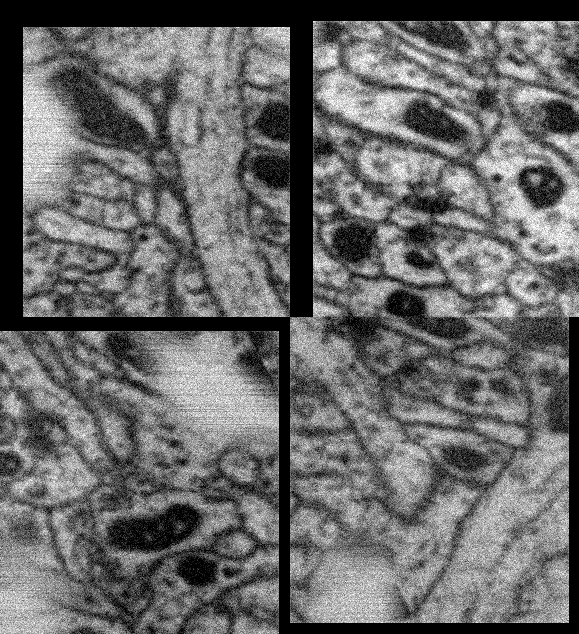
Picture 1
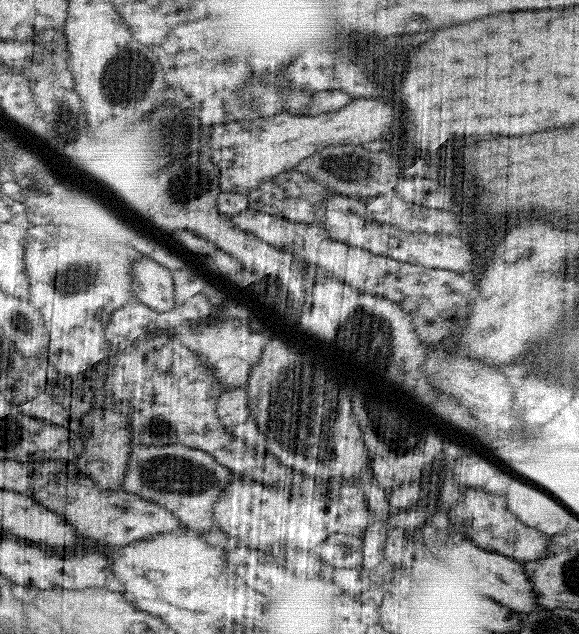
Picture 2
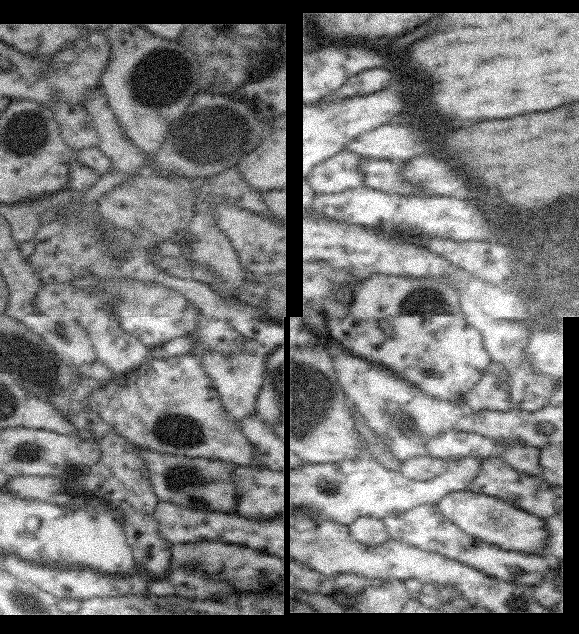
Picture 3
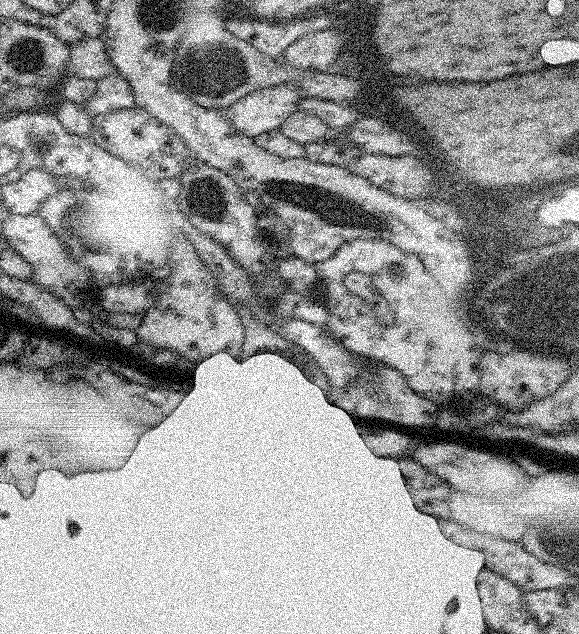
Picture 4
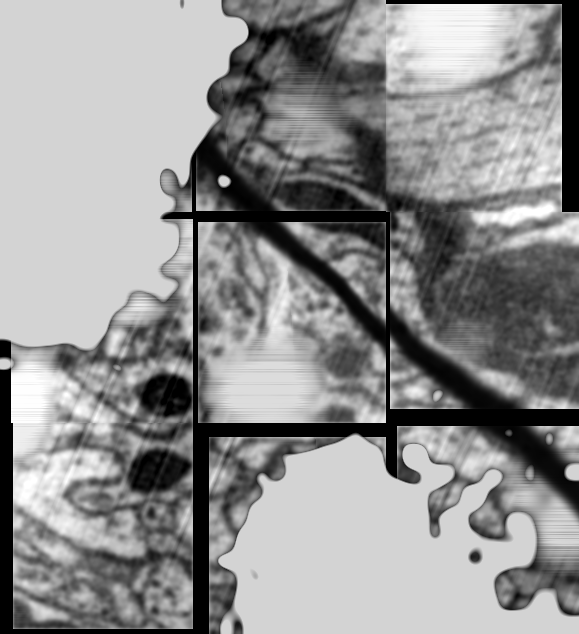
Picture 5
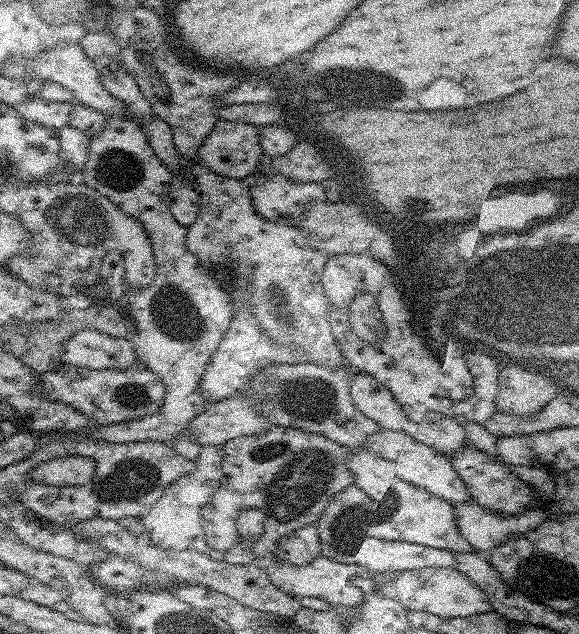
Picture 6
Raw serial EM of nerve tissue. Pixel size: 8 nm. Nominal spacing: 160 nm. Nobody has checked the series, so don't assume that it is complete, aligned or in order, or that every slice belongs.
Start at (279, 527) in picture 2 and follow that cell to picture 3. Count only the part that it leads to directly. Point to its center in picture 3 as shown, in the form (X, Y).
(337, 493)

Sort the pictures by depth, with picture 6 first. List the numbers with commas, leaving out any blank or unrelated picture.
6, 5, 4, 3, 2, 1

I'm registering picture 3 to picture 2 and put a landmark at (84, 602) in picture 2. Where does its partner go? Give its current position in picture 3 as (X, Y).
(136, 608)

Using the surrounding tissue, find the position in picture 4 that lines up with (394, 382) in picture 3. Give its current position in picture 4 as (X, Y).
(389, 371)

